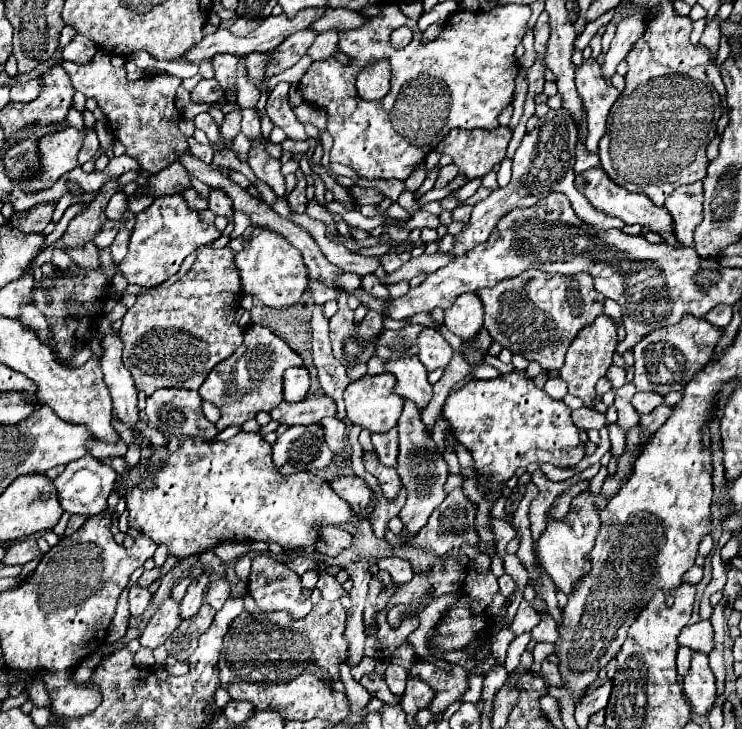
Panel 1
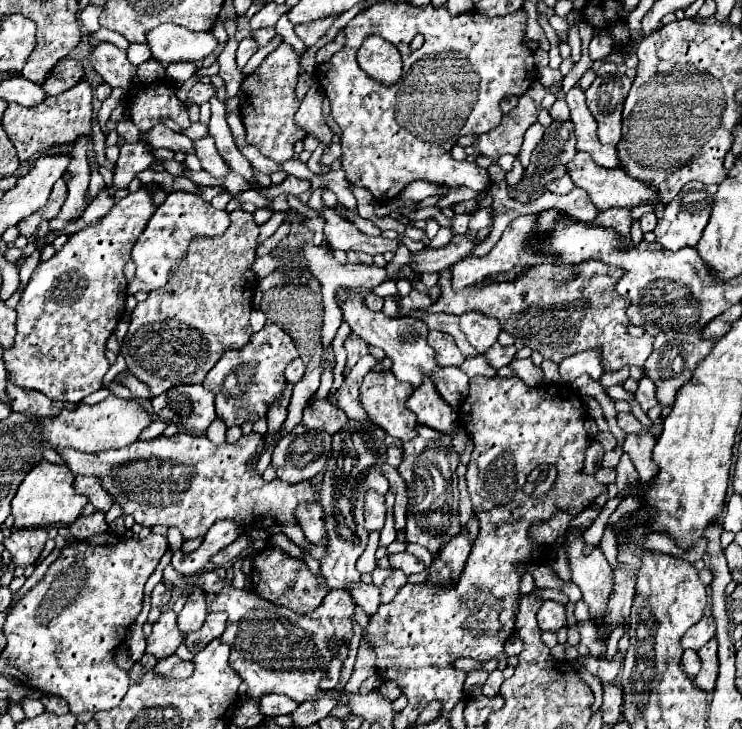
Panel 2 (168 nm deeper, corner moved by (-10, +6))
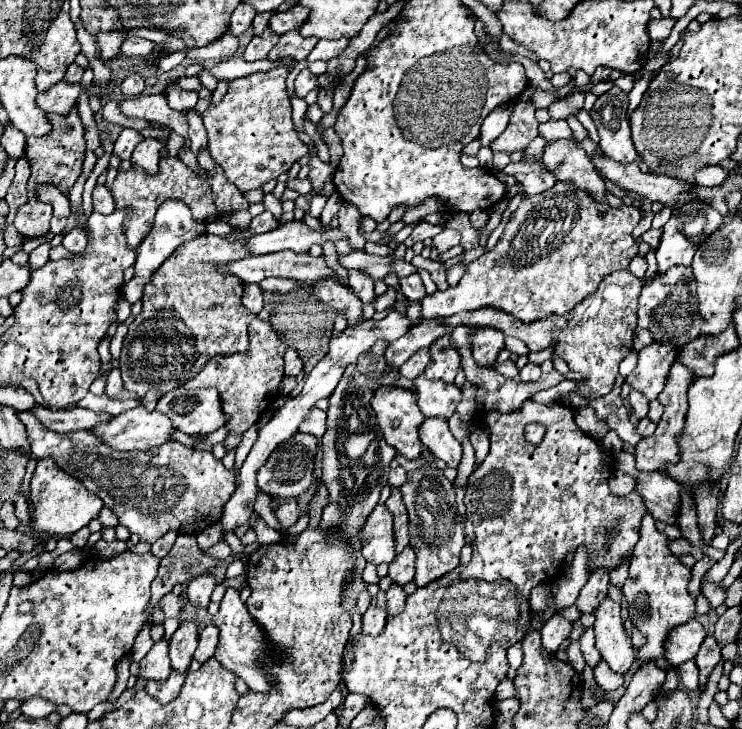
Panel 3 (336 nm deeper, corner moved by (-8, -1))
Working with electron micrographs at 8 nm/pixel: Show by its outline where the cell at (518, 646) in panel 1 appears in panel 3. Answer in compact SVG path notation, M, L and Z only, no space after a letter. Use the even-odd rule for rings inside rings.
M505 678L496 688L496 698L504 700L504 698L512 698L512 696L514 696L514 684L512 684L512 680Z

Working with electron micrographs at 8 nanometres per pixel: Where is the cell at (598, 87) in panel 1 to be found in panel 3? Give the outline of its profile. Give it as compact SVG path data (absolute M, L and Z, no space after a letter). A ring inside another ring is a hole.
M612 86L608 92L600 94L590 110L590 116L600 134L602 152L608 158L624 164L634 162L638 158L632 146L626 110L628 110L628 94L618 86Z

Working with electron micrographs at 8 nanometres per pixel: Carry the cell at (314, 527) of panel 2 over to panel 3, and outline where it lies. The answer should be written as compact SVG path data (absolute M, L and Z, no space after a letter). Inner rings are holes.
M286 500L286 502L280 504L278 508L274 508L274 512L276 512L278 522L280 522L284 528L294 526L294 524L298 522L298 518L300 518L300 510L298 510L296 500Z

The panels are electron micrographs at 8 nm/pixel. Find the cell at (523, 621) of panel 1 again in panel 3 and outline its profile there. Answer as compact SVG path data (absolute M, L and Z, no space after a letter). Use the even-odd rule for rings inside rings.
M554 614L544 626L542 626L542 646L548 652L556 652L558 646L568 638L572 630L572 622L562 618L560 614Z

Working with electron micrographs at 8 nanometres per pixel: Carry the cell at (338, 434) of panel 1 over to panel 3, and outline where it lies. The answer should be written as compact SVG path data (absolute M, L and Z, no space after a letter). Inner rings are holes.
M312 408L310 416L302 422L300 432L308 432L308 434L314 434L316 438L322 438L326 432L326 412L320 408Z

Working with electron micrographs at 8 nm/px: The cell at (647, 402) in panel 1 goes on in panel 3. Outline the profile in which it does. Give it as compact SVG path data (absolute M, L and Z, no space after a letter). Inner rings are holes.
M632 390L630 396L628 396L628 400L630 400L632 408L634 408L634 414L636 414L638 418L646 418L646 414L648 414L648 398L646 398L642 392Z

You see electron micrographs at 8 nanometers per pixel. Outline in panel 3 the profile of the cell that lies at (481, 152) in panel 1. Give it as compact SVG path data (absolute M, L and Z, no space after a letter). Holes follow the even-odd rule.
M518 100L514 104L508 128L490 144L490 150L494 154L524 152L536 136L538 136L538 120L534 118L534 104Z

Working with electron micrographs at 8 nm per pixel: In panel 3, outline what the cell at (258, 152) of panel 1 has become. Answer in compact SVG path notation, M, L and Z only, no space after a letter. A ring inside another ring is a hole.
M286 66L268 72L254 72L232 80L228 94L218 106L204 112L208 132L208 152L222 166L226 178L242 192L256 190L308 154L306 144L298 138L292 124L292 104L286 90Z

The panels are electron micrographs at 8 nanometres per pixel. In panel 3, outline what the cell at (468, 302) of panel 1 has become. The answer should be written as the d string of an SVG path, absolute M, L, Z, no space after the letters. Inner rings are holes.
M470 328L470 344L474 360L480 366L490 366L504 348L504 334L496 328Z

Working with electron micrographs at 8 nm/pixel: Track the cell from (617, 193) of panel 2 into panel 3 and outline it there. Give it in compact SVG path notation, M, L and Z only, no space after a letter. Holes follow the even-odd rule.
M558 140L546 146L542 164L558 180L588 192L594 200L606 200L606 184L592 166L588 154L574 146L570 140Z

